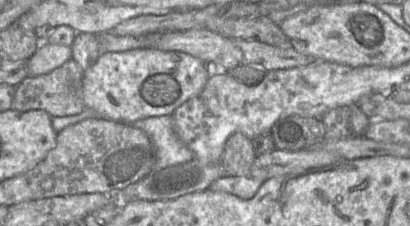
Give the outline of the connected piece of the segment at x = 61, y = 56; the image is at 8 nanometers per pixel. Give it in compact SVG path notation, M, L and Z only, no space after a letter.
M41 43L36 52L27 60L28 77L47 74L72 59L72 48L64 45Z

